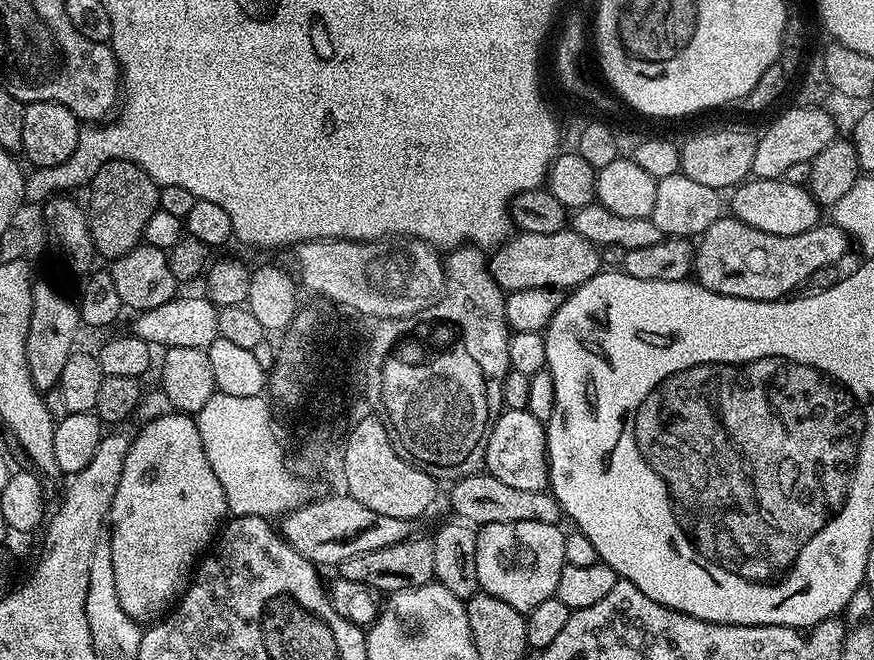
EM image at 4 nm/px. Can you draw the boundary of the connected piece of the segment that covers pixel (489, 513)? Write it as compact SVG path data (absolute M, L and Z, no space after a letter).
M487 471L475 472L455 481L448 492L448 500L457 512L461 521L472 526L483 526L494 522L546 522L556 524L561 519L560 504L552 497L551 491L517 490L514 486L506 486L506 482L498 482L498 478L488 475Z

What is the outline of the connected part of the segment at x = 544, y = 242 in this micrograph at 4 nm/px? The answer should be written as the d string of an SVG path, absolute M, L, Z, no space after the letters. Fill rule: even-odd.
M571 230L554 234L520 232L505 240L491 253L488 271L492 274L493 282L505 293L535 288L571 290L602 271L600 251L597 245Z

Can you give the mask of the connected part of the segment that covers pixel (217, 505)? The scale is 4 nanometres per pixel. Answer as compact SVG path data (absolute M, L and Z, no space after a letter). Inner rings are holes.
M175 410L169 413L169 416L154 417L137 436L131 437L110 513L111 558L118 600L122 610L139 624L155 621L179 601L191 583L199 560L217 539L217 529L229 515L222 482L214 475L210 458L206 458L195 419Z

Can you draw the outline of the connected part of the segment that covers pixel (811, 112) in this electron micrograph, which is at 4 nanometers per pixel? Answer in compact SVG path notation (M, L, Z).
M791 106L768 129L759 133L754 150L752 176L757 180L778 180L784 177L786 170L798 162L813 160L830 142L837 139L836 120L823 107L802 108Z

